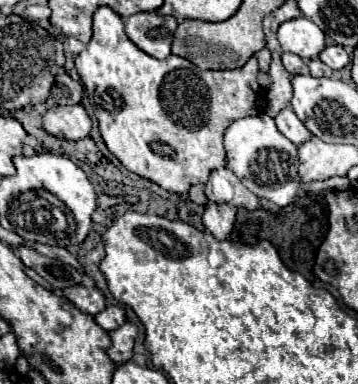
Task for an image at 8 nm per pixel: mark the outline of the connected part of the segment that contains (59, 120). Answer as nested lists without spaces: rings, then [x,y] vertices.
[[[80,104],[50,106],[42,118],[44,118],[44,130],[56,138],[82,140],[90,132],[90,118]]]

